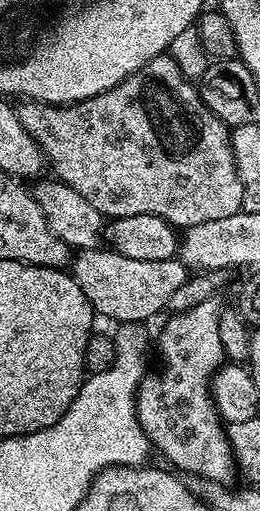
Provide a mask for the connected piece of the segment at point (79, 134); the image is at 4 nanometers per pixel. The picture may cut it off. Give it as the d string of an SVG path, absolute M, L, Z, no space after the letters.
M168 53L147 61L143 69L131 73L119 85L90 99L68 105L22 104L16 108L19 121L39 145L48 166L53 166L54 176L75 189L79 197L87 197L102 217L114 220L158 215L174 228L188 229L203 225L203 221L231 217L243 208L243 181L233 156L230 128L207 109L194 80L181 72Z

